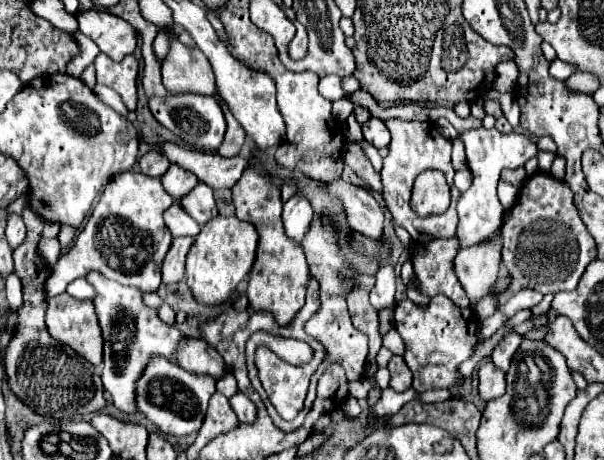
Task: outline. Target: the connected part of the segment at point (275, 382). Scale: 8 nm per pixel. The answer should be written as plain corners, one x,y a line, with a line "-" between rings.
315,279
309,281
305,307
301,309
301,313
295,315
295,319
293,319
289,325
279,327
279,329
281,329
279,333
275,333
275,335
281,335
281,337
293,337
293,339
305,341
305,343
313,349
313,357
309,359
309,363
305,363
305,365
291,365
291,363
279,359
271,349
266,347
259,347
255,354
255,365
257,365
257,371
259,371
259,379
261,379
261,383
263,383
263,389
267,391
267,395
269,395
269,399
273,401
275,409
279,411
279,415
281,415
283,419
287,419
287,421
293,421
293,419
297,417
297,413
303,409
303,401
305,401
307,387
309,387
309,377
315,373
315,369
317,369
317,365
321,363
323,353
325,353
325,349
321,347
321,343
315,341
313,337
309,337
309,335
303,331
303,323
309,319
309,315
307,315
309,311
319,311
319,285
317,285

